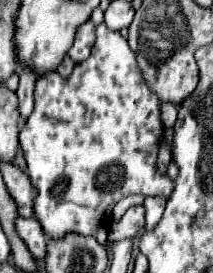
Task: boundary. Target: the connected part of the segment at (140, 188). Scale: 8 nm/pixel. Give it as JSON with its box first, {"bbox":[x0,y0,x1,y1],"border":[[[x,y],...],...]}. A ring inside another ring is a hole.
{"bbox":[19,24,173,244],"border":[[[99,24],[91,56],[77,64],[71,76],[63,78],[57,72],[49,72],[37,80],[35,108],[19,134],[27,174],[35,190],[33,210],[45,234],[59,240],[61,232],[75,232],[81,236],[93,236],[105,244],[111,210],[121,198],[129,194],[165,194],[165,198],[169,198],[173,182],[157,170],[157,144],[161,136],[163,124],[159,116],[159,100],[151,90],[147,90],[127,38],[109,30],[105,24]]]}

